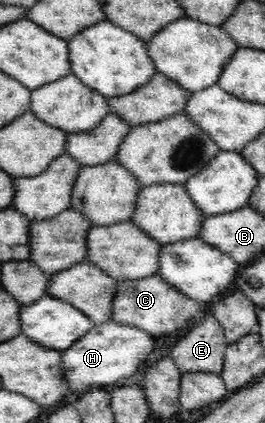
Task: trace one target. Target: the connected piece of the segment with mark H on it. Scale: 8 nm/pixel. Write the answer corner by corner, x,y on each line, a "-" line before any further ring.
112,321
103,324
94,324
71,348
61,351
61,368
64,374
65,383
71,387
74,393
86,393
92,388
104,389
109,391
118,385
120,379
132,377
140,369
140,364
146,364
146,358
156,347
156,336
146,333
143,329
122,325

